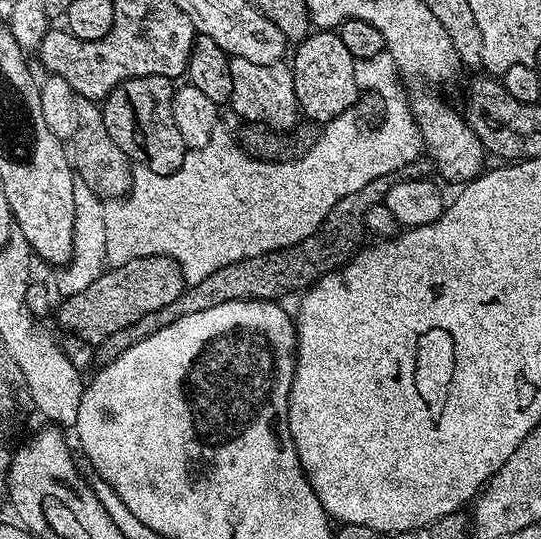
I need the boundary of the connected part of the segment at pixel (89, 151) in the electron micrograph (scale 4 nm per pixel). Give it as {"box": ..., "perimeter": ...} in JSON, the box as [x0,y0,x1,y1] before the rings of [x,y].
{"box":[65,97,132,200],"perimeter":[[[75,97],[76,132],[65,143],[66,154],[70,158],[70,167],[76,177],[84,180],[92,192],[103,200],[123,197],[130,192],[132,181],[132,163],[130,159],[116,148],[112,136],[108,136],[108,128],[104,128],[102,107],[97,101],[89,98]]]}

